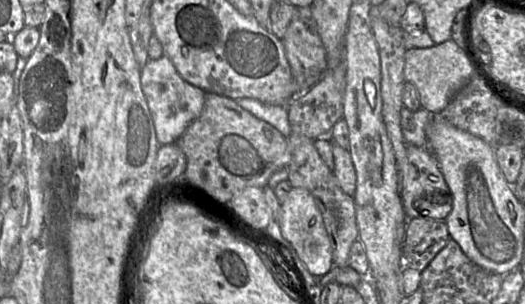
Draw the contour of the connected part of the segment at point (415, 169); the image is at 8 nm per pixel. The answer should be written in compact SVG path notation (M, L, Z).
M407 145L407 164L401 177L401 199L407 219L425 217L445 221L452 211L452 196L439 163L428 147Z

